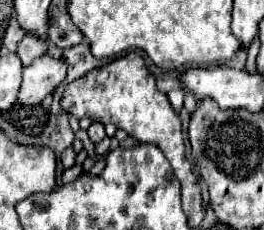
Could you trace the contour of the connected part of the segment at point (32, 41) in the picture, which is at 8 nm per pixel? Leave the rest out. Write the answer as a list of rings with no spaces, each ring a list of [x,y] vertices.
[[[25,35],[25,37],[21,39],[19,47],[17,47],[17,55],[19,55],[23,67],[27,67],[33,59],[37,59],[37,57],[41,57],[41,55],[45,55],[45,53],[47,53],[47,43],[45,43],[45,41],[41,43],[41,41],[39,41],[37,37],[33,37],[33,35]]]

